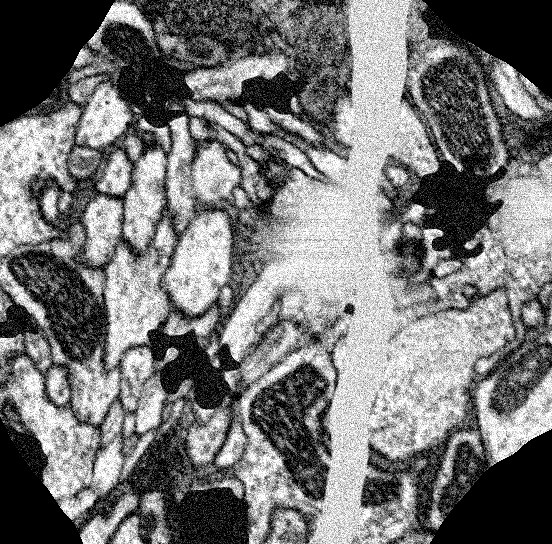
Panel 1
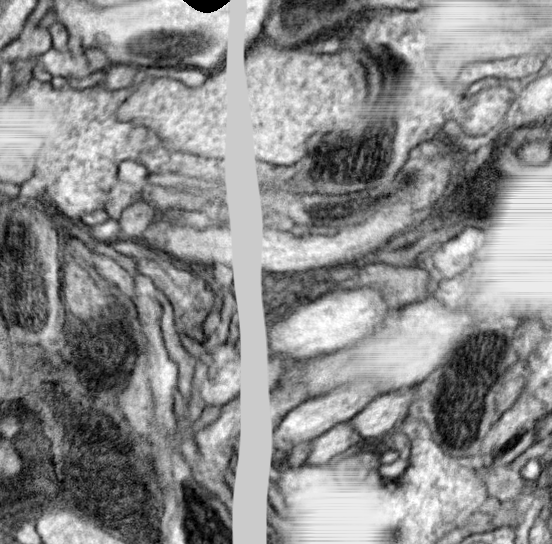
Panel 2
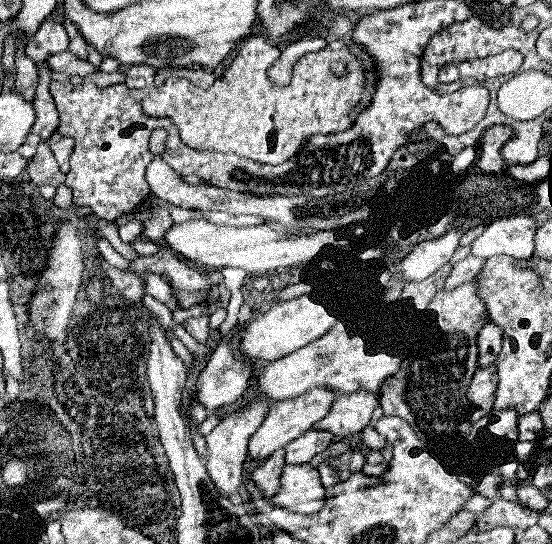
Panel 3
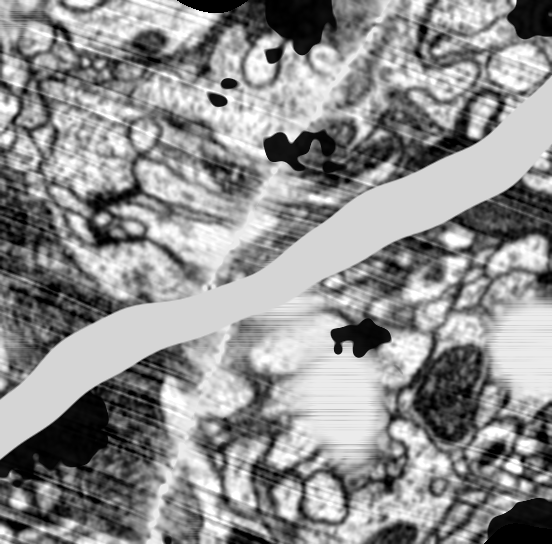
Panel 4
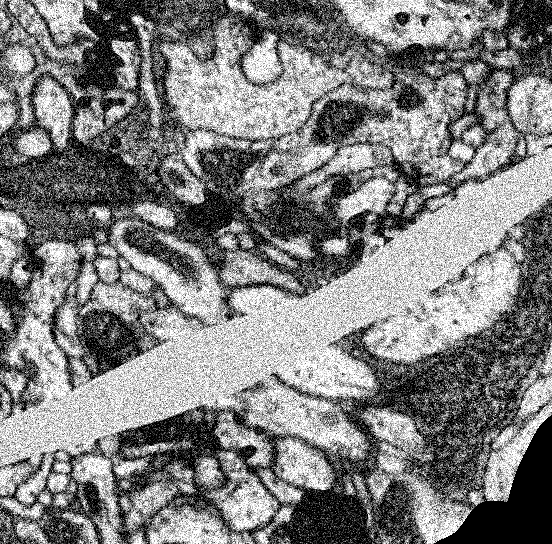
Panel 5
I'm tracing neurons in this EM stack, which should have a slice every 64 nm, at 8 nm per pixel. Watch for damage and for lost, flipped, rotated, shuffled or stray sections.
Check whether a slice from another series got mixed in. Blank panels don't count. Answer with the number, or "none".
none

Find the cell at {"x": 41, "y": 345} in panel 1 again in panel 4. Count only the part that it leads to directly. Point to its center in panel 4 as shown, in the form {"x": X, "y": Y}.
{"x": 492, "y": 397}

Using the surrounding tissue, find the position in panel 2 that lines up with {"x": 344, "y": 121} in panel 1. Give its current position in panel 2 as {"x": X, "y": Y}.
{"x": 102, "y": 318}

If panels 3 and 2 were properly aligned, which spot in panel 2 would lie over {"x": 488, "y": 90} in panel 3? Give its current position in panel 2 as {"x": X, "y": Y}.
{"x": 509, "y": 90}

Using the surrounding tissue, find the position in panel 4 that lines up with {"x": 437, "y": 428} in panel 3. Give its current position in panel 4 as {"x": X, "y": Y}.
{"x": 450, "y": 430}

